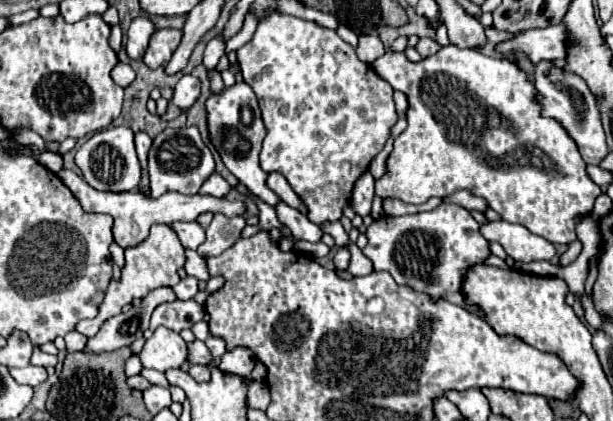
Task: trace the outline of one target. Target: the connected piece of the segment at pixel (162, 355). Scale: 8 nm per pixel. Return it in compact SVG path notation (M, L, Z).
M159 327L151 339L147 339L141 351L141 363L147 369L165 373L167 369L179 369L187 361L187 343L179 333Z

